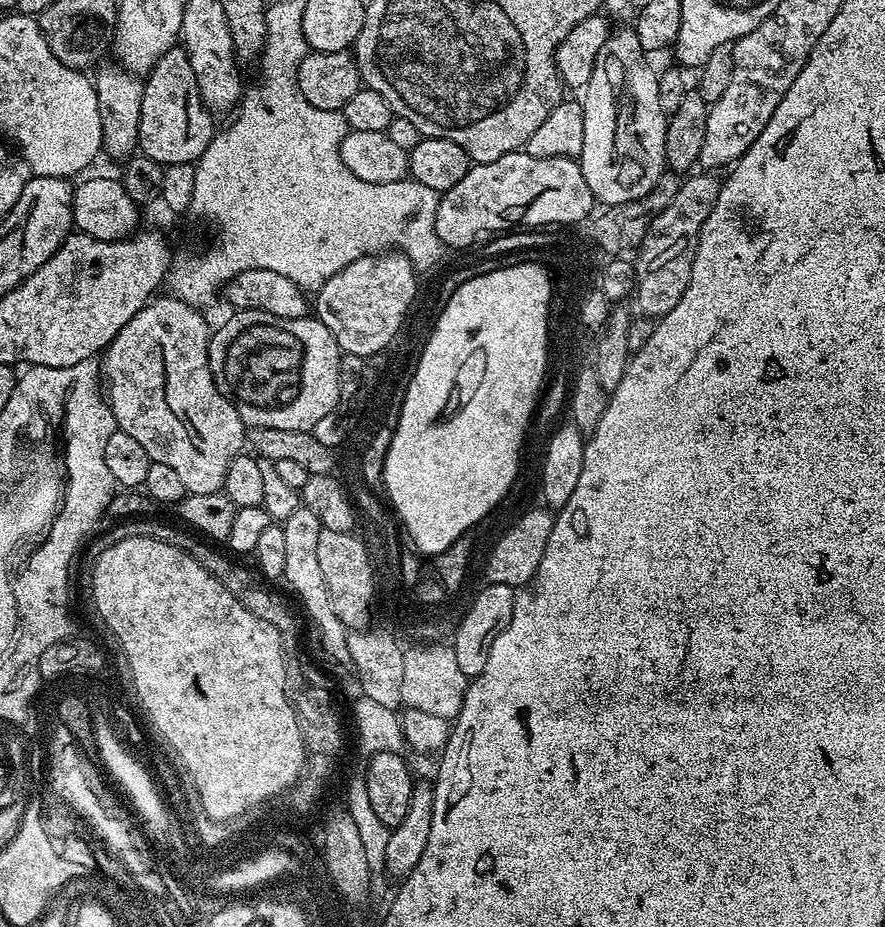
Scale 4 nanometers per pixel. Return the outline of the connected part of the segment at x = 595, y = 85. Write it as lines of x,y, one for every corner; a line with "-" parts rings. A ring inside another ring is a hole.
635,27
620,28
611,33
606,42
606,46
602,46
602,54
598,58
598,62
594,66
594,74
590,74
590,82
582,89
582,103
584,105
584,133
582,134
582,154
578,157
580,169
582,170
582,178
586,178
586,186
590,186
593,201
618,205
625,204
631,200
642,198
646,194
650,194
652,187
658,182
658,178
666,170
664,160
664,139
667,134
667,124
669,117
665,116
661,104
658,102
658,82
656,81
657,69
652,69
648,65
649,57
642,50
642,42
638,42
638,34

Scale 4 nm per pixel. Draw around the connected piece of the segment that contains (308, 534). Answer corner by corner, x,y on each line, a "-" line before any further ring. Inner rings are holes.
301,506
281,525
285,535
285,569
283,579
287,581
295,594
302,600
302,606
316,626
318,638
323,650
340,665
351,667
350,651
347,646
348,629
333,612
329,591
319,569
318,539
322,526
320,519
312,510

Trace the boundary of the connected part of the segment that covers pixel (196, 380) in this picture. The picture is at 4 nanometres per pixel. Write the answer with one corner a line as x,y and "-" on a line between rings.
160,294
149,300
147,306
142,310
138,310
138,314
134,314
134,318
130,318
130,322
126,322
126,326
122,326
122,330
112,339
112,343
108,345
102,356
102,384
106,389
106,399
110,410
114,414
119,431
130,434
130,438
138,441
144,447
146,454
152,459
154,464
171,466
179,475
185,493
214,494
223,489
226,470
230,470
230,462
245,451
246,425
238,414
236,407
220,393
212,377
210,362
208,361
210,327
208,328
203,314
200,313
203,311
199,307
187,304
184,300
179,300
175,294
164,295

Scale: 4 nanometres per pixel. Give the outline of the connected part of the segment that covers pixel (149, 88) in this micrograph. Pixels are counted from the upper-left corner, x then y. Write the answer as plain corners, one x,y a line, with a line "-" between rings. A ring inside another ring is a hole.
177,46
162,54
146,73
143,86
139,151
165,166
195,164
212,141
214,116
200,97
194,70
190,70
190,58
183,47

